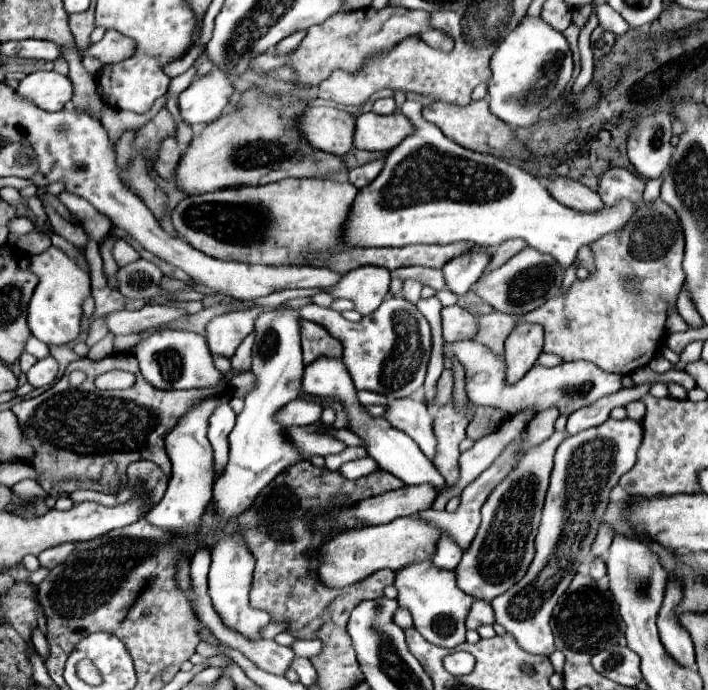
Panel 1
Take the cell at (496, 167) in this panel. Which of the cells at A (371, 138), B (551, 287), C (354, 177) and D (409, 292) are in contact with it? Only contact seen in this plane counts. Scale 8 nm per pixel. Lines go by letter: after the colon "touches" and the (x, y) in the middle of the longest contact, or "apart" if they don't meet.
A: touches (405, 137)
B: touches (548, 255)
C: touches (377, 175)
D: apart

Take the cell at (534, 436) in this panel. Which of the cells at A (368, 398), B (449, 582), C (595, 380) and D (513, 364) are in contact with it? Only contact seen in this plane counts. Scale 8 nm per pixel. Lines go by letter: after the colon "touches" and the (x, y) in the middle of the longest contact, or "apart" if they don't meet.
A: apart
B: apart
C: touches (548, 408)
D: apart

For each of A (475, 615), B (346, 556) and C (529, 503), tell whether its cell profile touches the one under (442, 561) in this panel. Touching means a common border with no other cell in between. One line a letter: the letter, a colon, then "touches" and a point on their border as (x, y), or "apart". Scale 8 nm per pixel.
A: apart
B: touches (436, 548)
C: touches (460, 560)

